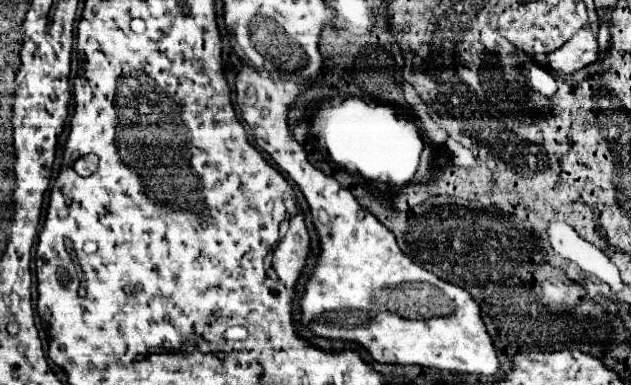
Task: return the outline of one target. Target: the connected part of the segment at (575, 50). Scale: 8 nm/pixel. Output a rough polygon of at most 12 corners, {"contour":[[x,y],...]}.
{"contour":[[586,24],[561,48],[537,61],[574,73],[597,59]]}

